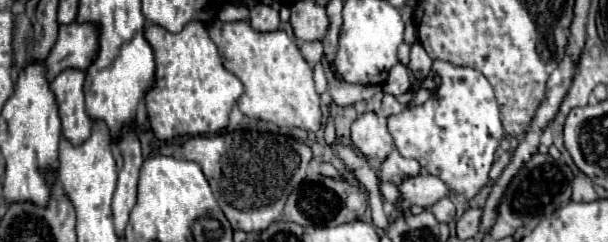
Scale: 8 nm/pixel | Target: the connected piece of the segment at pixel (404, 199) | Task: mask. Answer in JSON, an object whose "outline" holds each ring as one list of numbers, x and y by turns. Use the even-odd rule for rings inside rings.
{"outline":[[414,176,406,178,398,184,400,198,396,208,400,214,410,210,412,206,432,206,436,200,448,196,448,186,436,176]]}

